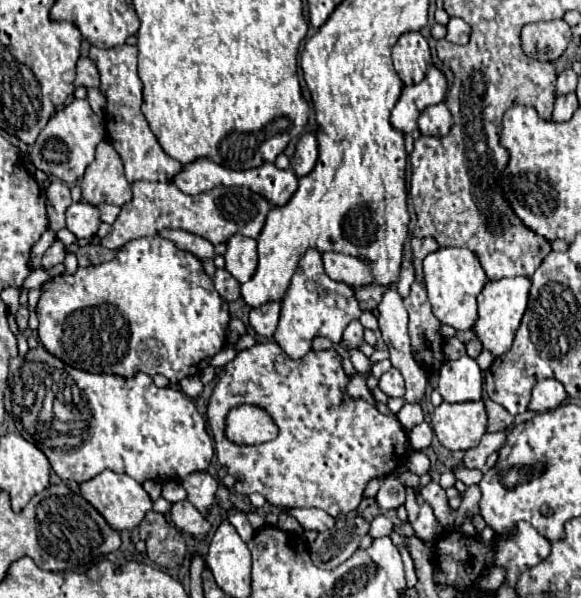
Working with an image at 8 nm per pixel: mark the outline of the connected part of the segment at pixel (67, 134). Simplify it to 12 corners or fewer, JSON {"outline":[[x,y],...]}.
{"outline":[[87,100],[41,130],[35,168],[67,184],[83,178],[105,138]]}

